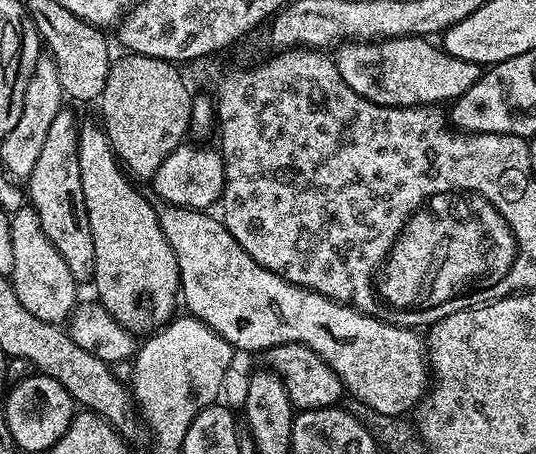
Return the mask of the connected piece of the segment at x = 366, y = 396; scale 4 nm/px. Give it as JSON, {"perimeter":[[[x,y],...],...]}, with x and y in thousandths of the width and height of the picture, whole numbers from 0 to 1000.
{"perimeter":[[[299,447],[291,452],[291,471],[302,518],[310,518],[332,570],[341,678],[345,672],[356,696],[368,698],[414,747],[427,751],[435,771],[498,773],[513,760],[563,756],[584,769],[634,828],[651,868],[659,866],[675,890],[696,901],[696,912],[713,919],[759,912],[759,901],[774,903],[791,881],[802,855],[802,806],[795,751],[785,736],[782,742],[769,725],[707,707],[694,689],[674,689],[653,672],[582,637],[565,637],[562,628],[526,615],[517,601],[506,601],[446,540],[409,476],[394,478],[394,467]]]}

